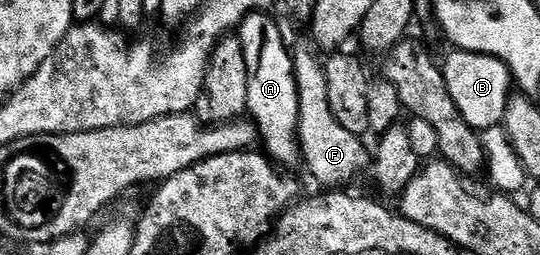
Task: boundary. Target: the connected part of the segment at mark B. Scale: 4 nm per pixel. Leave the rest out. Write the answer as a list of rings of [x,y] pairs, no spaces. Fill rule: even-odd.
[[[455,49],[454,54],[444,58],[442,75],[446,77],[448,92],[460,108],[460,116],[472,129],[483,132],[493,126],[502,126],[506,120],[506,109],[512,97],[512,75],[510,69],[498,58]]]

